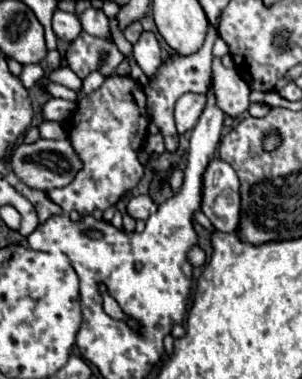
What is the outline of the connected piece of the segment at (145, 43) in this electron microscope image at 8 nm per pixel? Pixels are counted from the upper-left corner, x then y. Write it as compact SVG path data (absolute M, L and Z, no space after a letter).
M151 32L141 34L139 42L133 46L133 58L149 80L157 74L163 60L161 60L161 48L159 48L155 34L151 34Z

